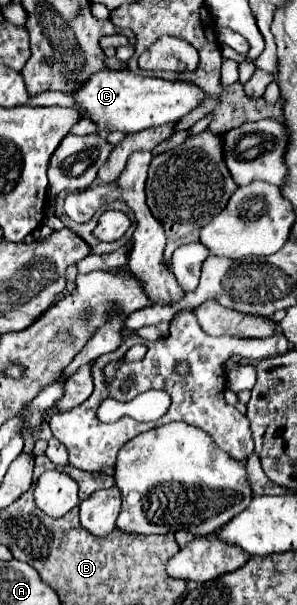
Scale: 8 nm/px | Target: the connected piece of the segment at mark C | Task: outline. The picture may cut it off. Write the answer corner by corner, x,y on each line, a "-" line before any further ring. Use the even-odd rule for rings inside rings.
102,70
100,74
94,74
80,90
76,90
74,100
82,104
92,122
98,126
98,130
120,130
126,134
134,134
146,128
162,126
166,122
176,122
194,108
198,108
206,92
196,86
194,82
184,80
162,80
152,76
138,76
130,70

